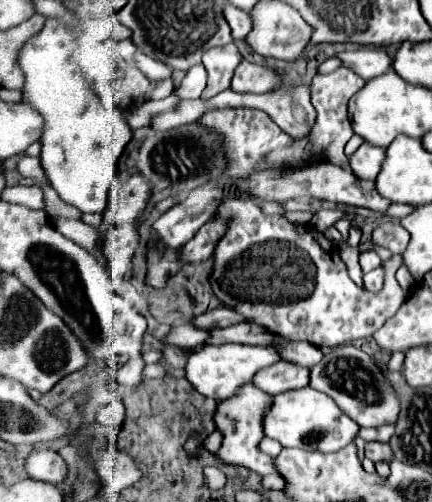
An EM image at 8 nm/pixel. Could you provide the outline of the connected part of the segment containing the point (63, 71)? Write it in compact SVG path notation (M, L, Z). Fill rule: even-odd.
M48 18L42 32L26 42L20 52L20 66L26 74L24 102L42 112L46 132L42 134L42 168L56 188L58 196L86 214L106 210L106 194L116 176L116 162L132 138L130 126L124 132L124 116L104 110L98 98L86 88L82 74L70 64L70 52L76 48L72 30L62 22ZM42 48L50 48L50 58L42 58Z

